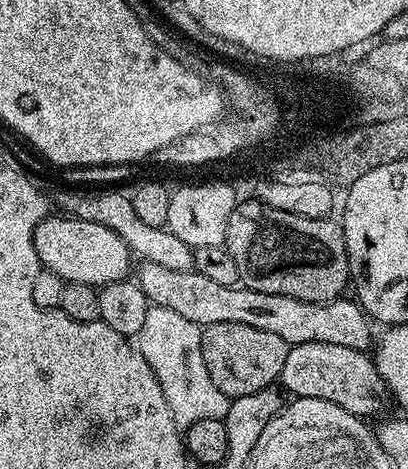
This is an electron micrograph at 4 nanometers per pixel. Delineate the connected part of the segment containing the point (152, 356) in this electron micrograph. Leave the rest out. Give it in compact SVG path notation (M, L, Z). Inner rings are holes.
M151 306L147 310L146 320L143 321L143 330L139 330L139 334L135 337L135 347L138 352L143 354L143 358L147 358L151 370L155 370L155 376L159 378L159 384L163 386L167 406L171 406L173 421L181 430L189 428L195 422L203 422L203 418L224 420L229 409L230 399L211 382L206 363L203 362L202 343L200 341L202 329L202 325L182 318L175 310L167 310L167 306Z

